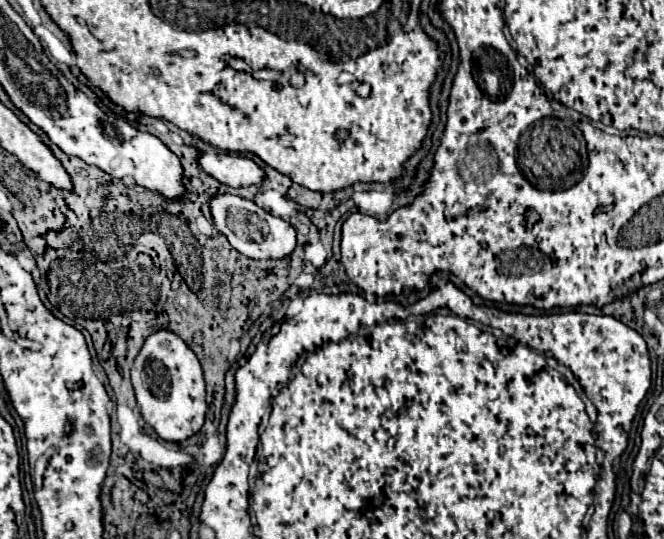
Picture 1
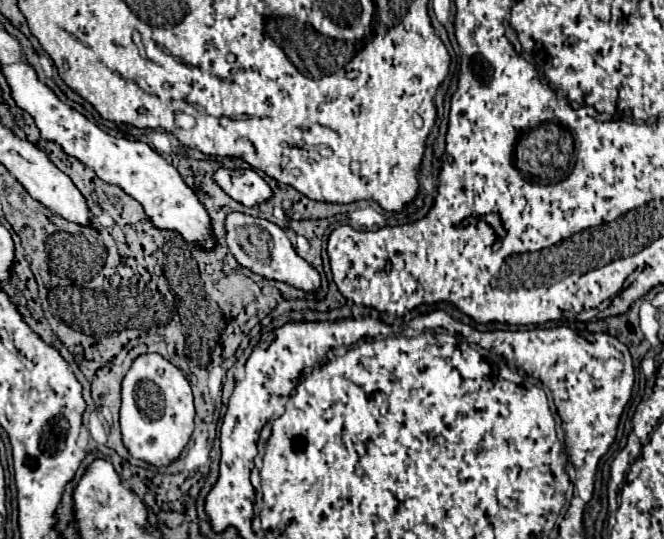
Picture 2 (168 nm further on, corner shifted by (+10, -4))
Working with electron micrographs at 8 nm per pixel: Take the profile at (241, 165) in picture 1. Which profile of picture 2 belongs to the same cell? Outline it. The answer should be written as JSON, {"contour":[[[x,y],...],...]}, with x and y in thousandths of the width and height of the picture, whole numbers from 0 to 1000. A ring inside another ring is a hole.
{"contour":[[[328,312],[322,319],[322,338],[328,338],[328,345],[334,345],[346,367],[364,375],[367,382],[386,382],[410,364],[407,345],[380,312]]]}

